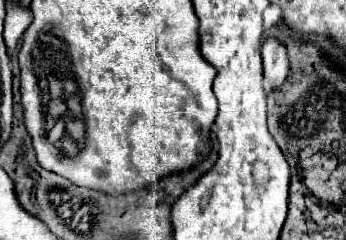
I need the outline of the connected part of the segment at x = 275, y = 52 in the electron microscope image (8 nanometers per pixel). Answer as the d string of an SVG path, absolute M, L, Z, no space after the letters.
M267 36L263 42L263 76L267 90L279 88L289 74L289 58L285 44L275 36Z

